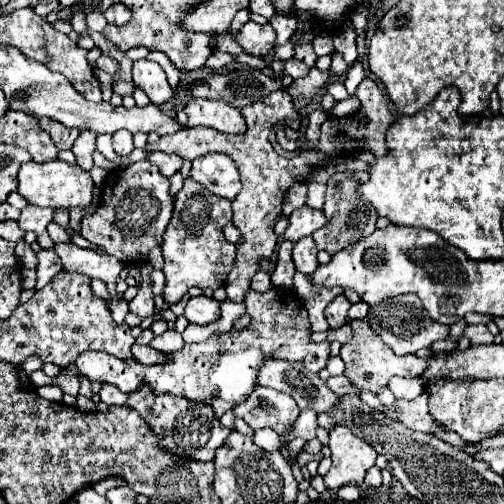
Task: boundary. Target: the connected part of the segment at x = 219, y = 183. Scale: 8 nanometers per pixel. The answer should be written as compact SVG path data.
M211 153L195 159L191 167L191 177L205 185L211 193L225 199L235 199L241 191L237 165L225 153Z

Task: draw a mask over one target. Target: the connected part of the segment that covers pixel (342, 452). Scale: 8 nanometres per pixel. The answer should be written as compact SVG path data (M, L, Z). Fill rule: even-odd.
M335 425L329 433L329 449L333 465L323 477L327 489L361 485L365 473L375 465L375 449L343 425Z

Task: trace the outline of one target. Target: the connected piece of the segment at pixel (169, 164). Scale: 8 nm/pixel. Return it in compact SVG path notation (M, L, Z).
M153 151L153 153L147 153L147 159L159 167L159 171L165 175L165 177L171 177L175 171L181 169L181 163L183 159L179 159L177 155L169 155L169 153L163 153L163 151Z

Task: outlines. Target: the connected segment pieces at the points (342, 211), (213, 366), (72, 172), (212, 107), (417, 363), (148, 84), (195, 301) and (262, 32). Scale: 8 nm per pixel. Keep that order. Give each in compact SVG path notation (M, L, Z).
M341 171L335 173L327 181L327 193L325 193L325 205L323 213L327 217L327 225L317 229L313 233L313 239L317 243L317 249L325 249L329 255L335 255L343 247L369 237L377 229L377 211L371 203L367 203L363 197L359 197L359 181L355 179L355 171Z
M273 287L265 293L247 291L245 297L247 315L251 323L243 331L229 331L223 335L213 335L205 343L183 345L181 351L169 353L167 363L143 365L137 359L117 359L107 353L91 351L81 353L75 361L79 375L87 375L89 381L113 383L121 391L135 391L141 385L149 385L153 393L167 393L173 397L183 397L209 405L217 419L225 411L243 403L251 389L257 385L257 373L267 359L301 361L311 373L319 373L329 357L329 343L313 343L309 339L309 315L303 301L291 289Z
M59 159L43 163L43 165L35 165L33 161L23 163L19 167L17 179L19 179L17 193L25 197L29 203L39 205L39 207L53 207L53 209L73 207L73 205L85 207L91 203L91 197L93 197L93 179L89 171L83 171L77 165L69 165Z
M189 99L183 107L187 113L189 127L211 127L221 133L239 135L243 133L245 119L239 109L223 103L223 101L211 101L211 99Z
M353 319L349 321L351 329L353 329L353 339L349 343L345 343L341 347L341 359L345 361L345 375L347 379L357 385L359 389L365 391L373 391L377 393L379 389L383 389L389 381L389 377L393 375L401 375L401 377L419 377L423 373L423 369L427 367L427 363L423 359L417 359L415 355L395 355L391 347L387 347L379 335L375 335L369 327L369 323L365 319Z
M141 59L133 63L133 83L141 87L155 105L169 101L173 95L165 71L161 69L159 63L153 63L149 59Z
M199 295L199 297L191 297L187 301L187 307L185 307L185 313L189 323L195 323L195 325L209 325L213 321L219 319L219 303L215 299L209 299L205 295Z
M247 21L237 33L229 33L229 37L235 43L239 43L243 51L263 57L273 47L275 31L273 31L273 27L269 23L267 25L257 25L253 21Z

